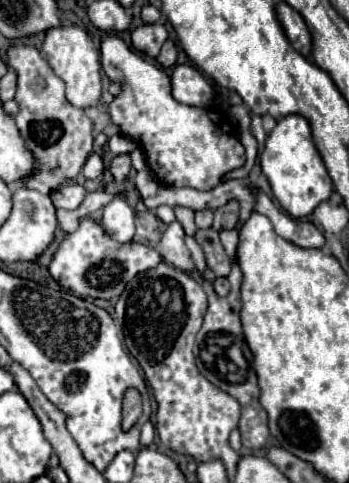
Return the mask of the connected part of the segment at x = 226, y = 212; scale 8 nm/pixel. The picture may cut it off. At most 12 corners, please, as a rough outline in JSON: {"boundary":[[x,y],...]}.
{"boundary":[[236,200],[214,210],[216,232],[234,230],[240,218]]}

